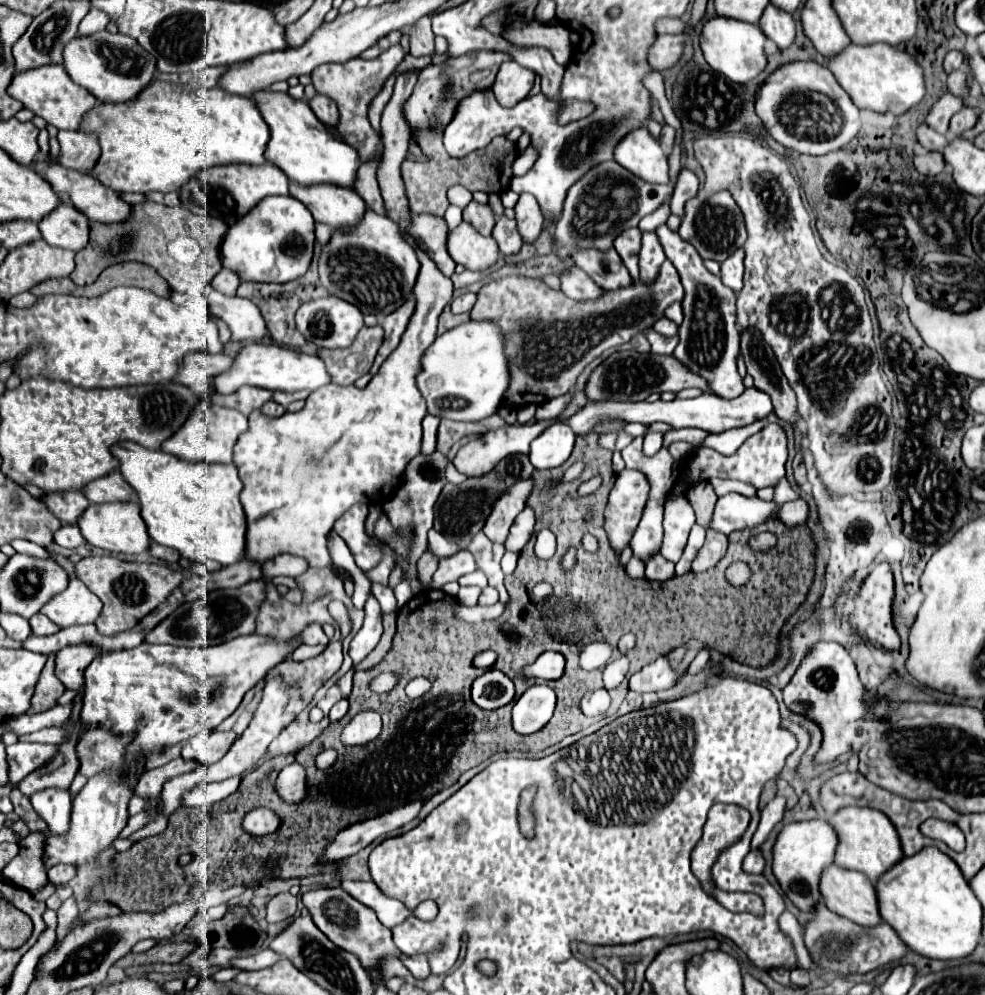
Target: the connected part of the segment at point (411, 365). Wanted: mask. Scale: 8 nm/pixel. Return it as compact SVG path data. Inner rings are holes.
M417 250L417 254L421 262L421 272L413 290L417 310L399 346L365 388L329 384L309 394L307 404L299 412L285 412L279 418L269 418L257 410L249 416L249 430L237 440L233 458L243 482L241 504L247 516L247 558L265 562L287 552L305 558L311 568L333 568L329 538L335 522L353 504L383 506L397 492L409 460L421 452L421 420L427 416L427 404L417 388L417 374L421 372L423 352L435 340L437 320L445 304L453 298L453 282L437 270L435 262L425 252Z

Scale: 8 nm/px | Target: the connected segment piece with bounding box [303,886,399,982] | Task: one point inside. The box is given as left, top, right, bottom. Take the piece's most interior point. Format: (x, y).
(353, 926)

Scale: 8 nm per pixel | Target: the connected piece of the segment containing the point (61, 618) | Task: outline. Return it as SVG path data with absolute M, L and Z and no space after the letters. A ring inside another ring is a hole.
M71 578L69 586L51 598L41 612L55 622L59 628L69 628L77 624L91 624L101 612L101 600L83 586L77 578Z

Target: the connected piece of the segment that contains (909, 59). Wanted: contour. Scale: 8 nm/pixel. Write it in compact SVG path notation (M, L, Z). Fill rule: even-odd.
M853 44L849 46L849 50L845 50L845 54L833 58L833 62L829 62L829 68L833 70L843 90L853 98L853 102L859 108L869 108L875 112L891 112L895 116L901 116L911 108L915 108L925 96L925 78L921 64L915 60L915 56L901 52L893 46Z

